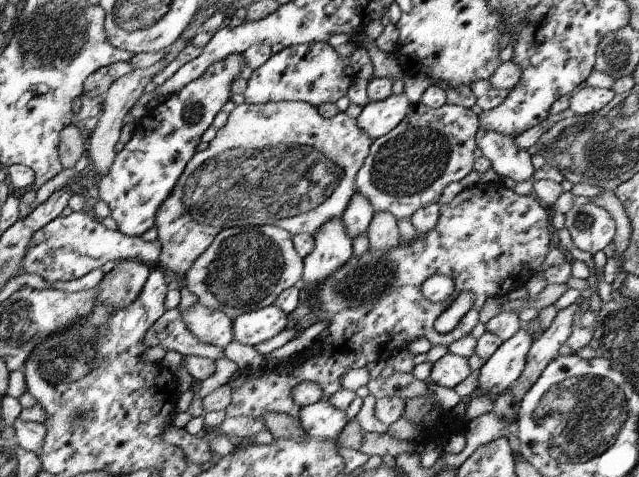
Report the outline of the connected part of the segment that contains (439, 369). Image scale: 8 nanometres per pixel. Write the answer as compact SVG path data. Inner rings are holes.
M448 352L432 364L429 378L439 386L455 388L469 374L471 374L471 370L468 360L465 357Z

